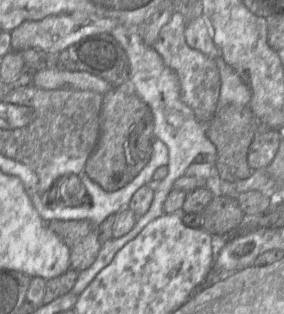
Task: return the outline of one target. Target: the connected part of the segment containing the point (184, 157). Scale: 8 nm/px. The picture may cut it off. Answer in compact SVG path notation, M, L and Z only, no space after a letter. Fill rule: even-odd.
M119 23L110 34L120 43L129 59L129 84L131 90L147 104L152 112L155 138L161 140L168 149L168 174L156 187L153 187L154 198L150 208L144 215L138 217L134 227L124 236L111 238L102 243L101 249L92 265L79 272L71 290L71 292L78 296L96 275L111 263L116 253L125 244L133 240L151 221L164 214L163 204L173 189L174 182L176 179L185 176L187 168L193 163L194 158L198 154L206 155L209 159L208 163L215 163L217 159L216 147L206 135L206 124L200 123L193 111L180 99L180 85L177 75L164 64L161 56L153 47L143 42L135 28Z

